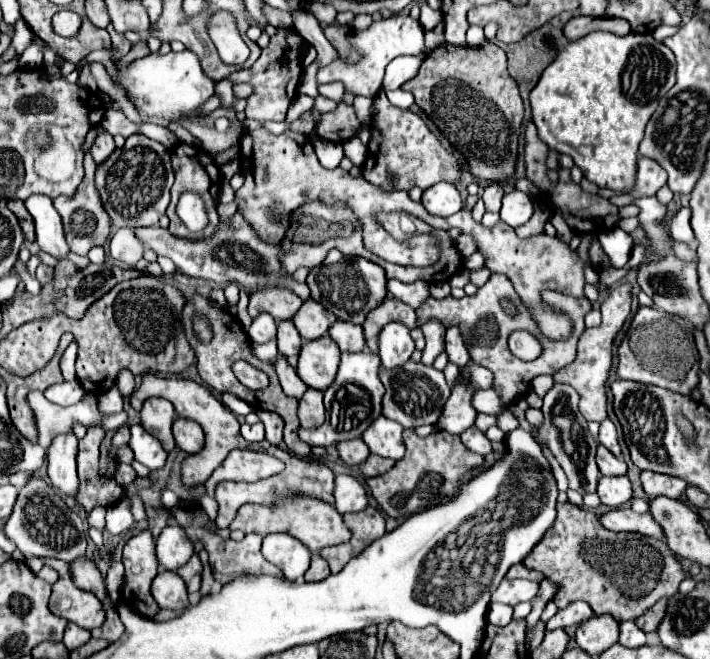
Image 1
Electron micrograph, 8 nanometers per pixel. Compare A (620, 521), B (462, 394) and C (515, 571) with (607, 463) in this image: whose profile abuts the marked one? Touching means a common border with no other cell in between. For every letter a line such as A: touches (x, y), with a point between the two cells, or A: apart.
A: apart
B: apart
C: apart

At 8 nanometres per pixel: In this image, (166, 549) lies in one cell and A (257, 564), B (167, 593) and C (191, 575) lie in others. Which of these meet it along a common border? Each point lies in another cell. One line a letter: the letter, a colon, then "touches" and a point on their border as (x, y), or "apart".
A: touches (188, 536)
B: touches (167, 569)
C: touches (186, 562)

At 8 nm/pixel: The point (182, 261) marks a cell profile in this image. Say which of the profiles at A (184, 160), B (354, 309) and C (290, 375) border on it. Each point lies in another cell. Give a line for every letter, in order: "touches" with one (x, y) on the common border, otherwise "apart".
A: touches (190, 240)
B: touches (308, 289)
C: apart

